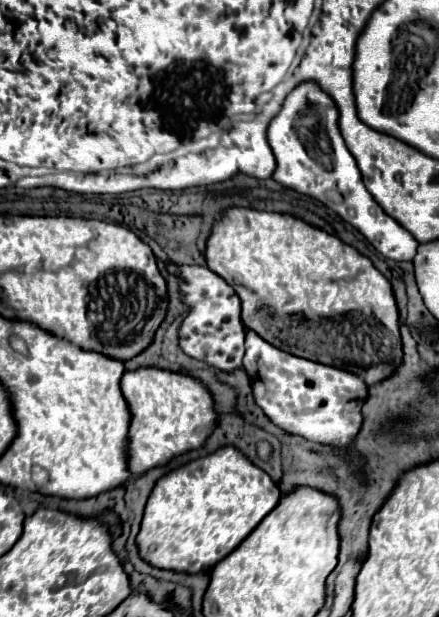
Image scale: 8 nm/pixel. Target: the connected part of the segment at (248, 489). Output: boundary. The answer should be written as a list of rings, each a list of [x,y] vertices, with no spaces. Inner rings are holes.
[[[223,446],[223,448],[215,450],[213,454],[203,456],[203,458],[197,458],[197,460],[191,460],[191,462],[187,462],[185,466],[175,468],[173,472],[169,472],[169,474],[165,474],[163,478],[157,480],[157,484],[155,484],[151,496],[149,496],[149,502],[147,502],[147,506],[145,506],[145,516],[143,516],[143,522],[141,522],[141,532],[139,532],[139,536],[137,536],[139,552],[143,554],[143,558],[147,558],[147,562],[151,562],[153,566],[165,568],[165,570],[179,570],[179,572],[187,572],[187,574],[203,572],[203,570],[207,570],[209,566],[213,568],[221,558],[225,558],[229,552],[233,552],[233,550],[255,530],[255,526],[277,506],[279,498],[281,498],[281,490],[277,488],[277,484],[275,484],[261,468],[257,468],[255,464],[251,464],[249,458],[247,458],[243,452],[239,452],[237,448],[233,448],[233,446]]]

